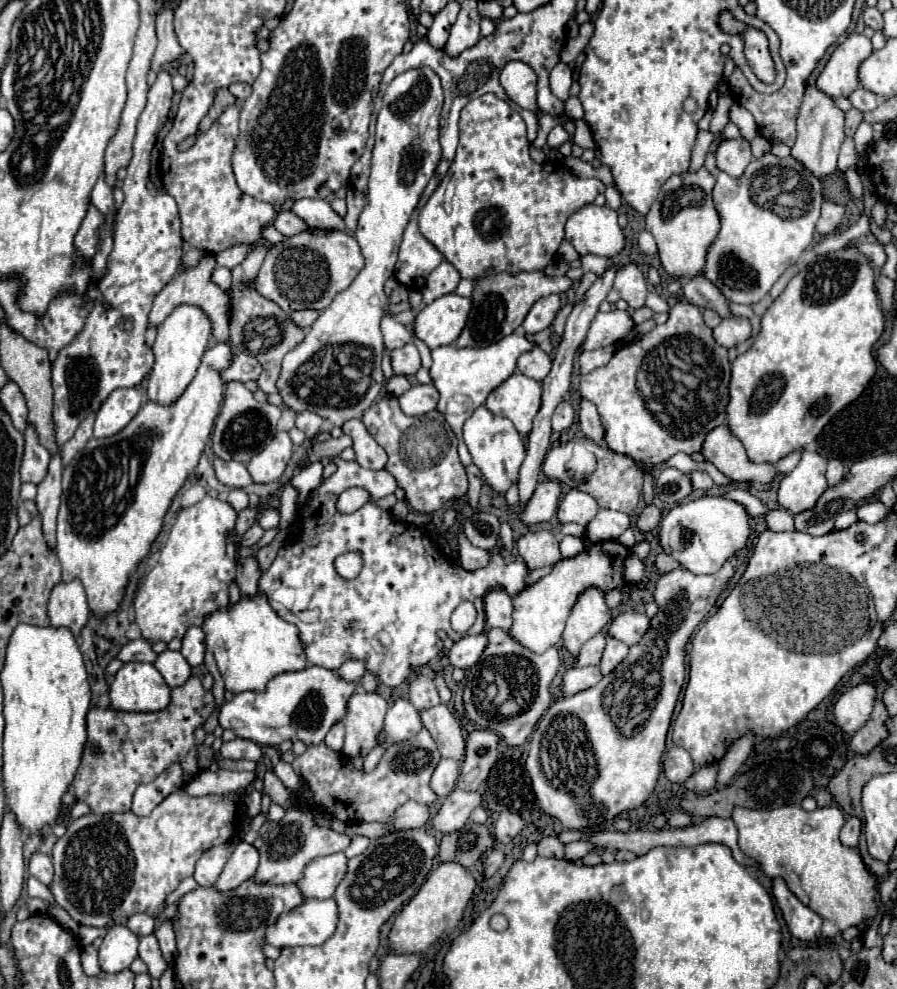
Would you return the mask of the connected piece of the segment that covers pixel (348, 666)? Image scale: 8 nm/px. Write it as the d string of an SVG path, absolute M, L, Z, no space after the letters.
M347 660L339 670L337 674L347 680L347 682L357 682L363 674L365 674L365 664L361 664L361 660Z

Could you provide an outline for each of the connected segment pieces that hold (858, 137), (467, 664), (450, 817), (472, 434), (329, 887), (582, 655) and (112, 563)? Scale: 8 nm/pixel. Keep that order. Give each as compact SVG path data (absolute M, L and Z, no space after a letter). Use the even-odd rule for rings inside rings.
M861 122L855 136L853 136L853 140L855 140L855 148L859 152L869 150L873 146L873 126L867 124L867 122Z
M485 634L463 636L447 652L447 658L449 658L449 664L453 668L463 668L465 670L465 668L471 668L473 664L477 664L483 650L485 650Z
M455 788L439 806L439 810L431 818L433 830L447 834L461 830L461 826L469 820L469 814L473 808L481 806L481 794L477 792L461 792Z
M479 406L465 420L463 442L473 458L473 464L483 472L487 484L495 492L505 492L509 488L509 484L513 484L513 480L517 480L519 468L523 464L523 458L525 458L525 444L523 444L519 432L515 430L515 426L509 418L497 416L491 410L487 410L485 406Z
M343 852L317 858L305 866L303 876L297 882L297 888L301 890L305 900L331 898L337 884L345 876L345 868L347 868L347 856Z
M597 634L591 640L587 640L579 654L575 656L573 666L595 666L601 660L601 648L605 648L605 634Z
M225 342L209 346L197 370L197 376L173 406L147 402L119 434L103 440L91 438L87 446L63 470L63 496L57 516L55 550L63 566L63 580L79 578L83 582L89 598L89 608L95 616L105 616L119 606L127 580L137 570L137 564L149 554L149 548L161 530L163 516L173 496L179 492L187 476L199 464L199 456L209 440L223 402L225 384L221 382L219 374L229 364L231 350Z

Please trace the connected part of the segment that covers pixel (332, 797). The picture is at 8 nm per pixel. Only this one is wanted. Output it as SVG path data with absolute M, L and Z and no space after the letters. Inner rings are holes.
M425 728L405 740L391 744L385 754L381 756L379 764L371 772L355 770L351 758L345 758L341 752L327 748L323 742L315 746L307 746L307 750L293 760L293 770L301 778L301 786L297 790L287 788L273 770L267 770L263 776L263 794L271 798L273 804L283 806L285 810L293 808L301 800L301 792L307 788L313 802L325 808L333 818L343 822L391 822L395 810L409 800L415 800L425 806L437 804L437 794L431 790L429 780L439 764L439 750L435 740L425 732Z

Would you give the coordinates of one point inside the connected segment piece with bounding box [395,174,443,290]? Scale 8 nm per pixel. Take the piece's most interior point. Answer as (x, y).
(418, 257)

